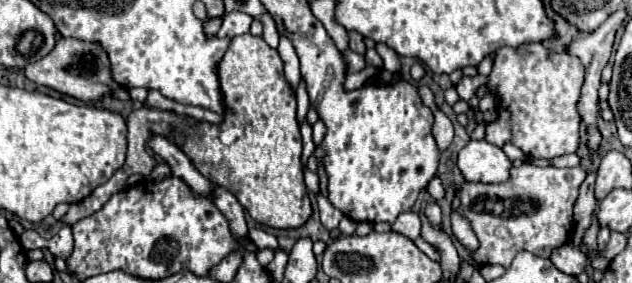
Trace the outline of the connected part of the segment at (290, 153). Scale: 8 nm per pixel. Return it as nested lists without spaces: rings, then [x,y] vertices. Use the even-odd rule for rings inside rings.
[[[243,34],[235,36],[217,66],[221,94],[223,94],[223,122],[209,124],[199,122],[191,116],[175,112],[141,108],[129,114],[129,152],[121,170],[117,170],[105,184],[97,186],[91,196],[73,204],[63,218],[65,224],[97,212],[115,192],[123,190],[131,174],[143,174],[139,170],[139,152],[145,150],[147,138],[155,134],[169,136],[185,156],[217,186],[235,192],[235,198],[251,214],[251,218],[271,228],[299,228],[311,216],[311,202],[303,182],[301,166],[301,134],[295,118],[295,96],[283,76],[283,60],[279,54],[265,44],[263,38]],[[227,126],[241,126],[243,136],[233,144],[225,146],[219,134]]]

